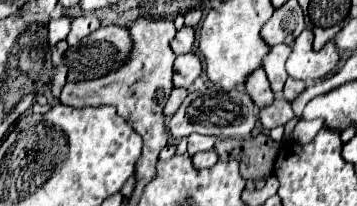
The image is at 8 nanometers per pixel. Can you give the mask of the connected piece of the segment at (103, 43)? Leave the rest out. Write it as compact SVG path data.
M116 24L98 28L96 32L86 36L78 46L68 48L68 52L64 54L64 64L52 76L52 94L54 94L54 98L58 98L58 94L62 92L62 86L68 84L68 82L94 80L94 78L102 78L102 76L110 74L110 70L118 70L118 66L124 66L128 62L132 48L134 48L134 42L130 38L128 28L116 26Z

